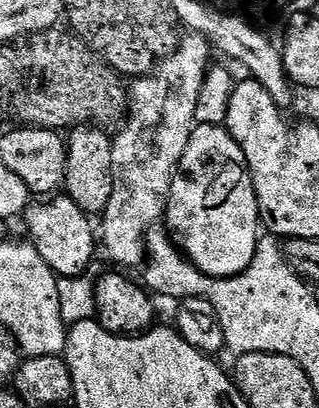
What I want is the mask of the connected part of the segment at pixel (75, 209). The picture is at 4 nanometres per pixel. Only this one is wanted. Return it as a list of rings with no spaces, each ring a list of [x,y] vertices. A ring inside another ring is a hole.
[[[56,195],[41,201],[44,201],[41,205],[29,204],[26,210],[27,236],[42,255],[44,262],[61,278],[71,279],[87,274],[87,269],[96,257],[96,249],[98,253],[98,233],[97,230],[96,233],[92,230],[92,225],[88,222],[91,221],[89,214],[67,195]]]

